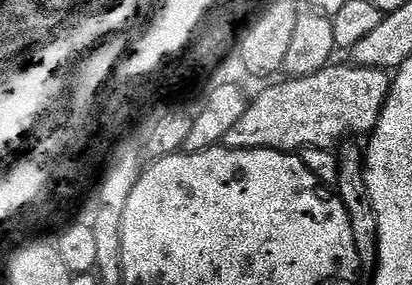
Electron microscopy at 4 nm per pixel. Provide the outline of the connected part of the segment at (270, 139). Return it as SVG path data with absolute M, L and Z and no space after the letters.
M328 65L300 79L272 82L247 104L237 125L229 129L225 143L235 151L269 149L301 153L306 147L334 148L348 137L366 136L381 117L381 109L391 91L392 76L372 67Z

